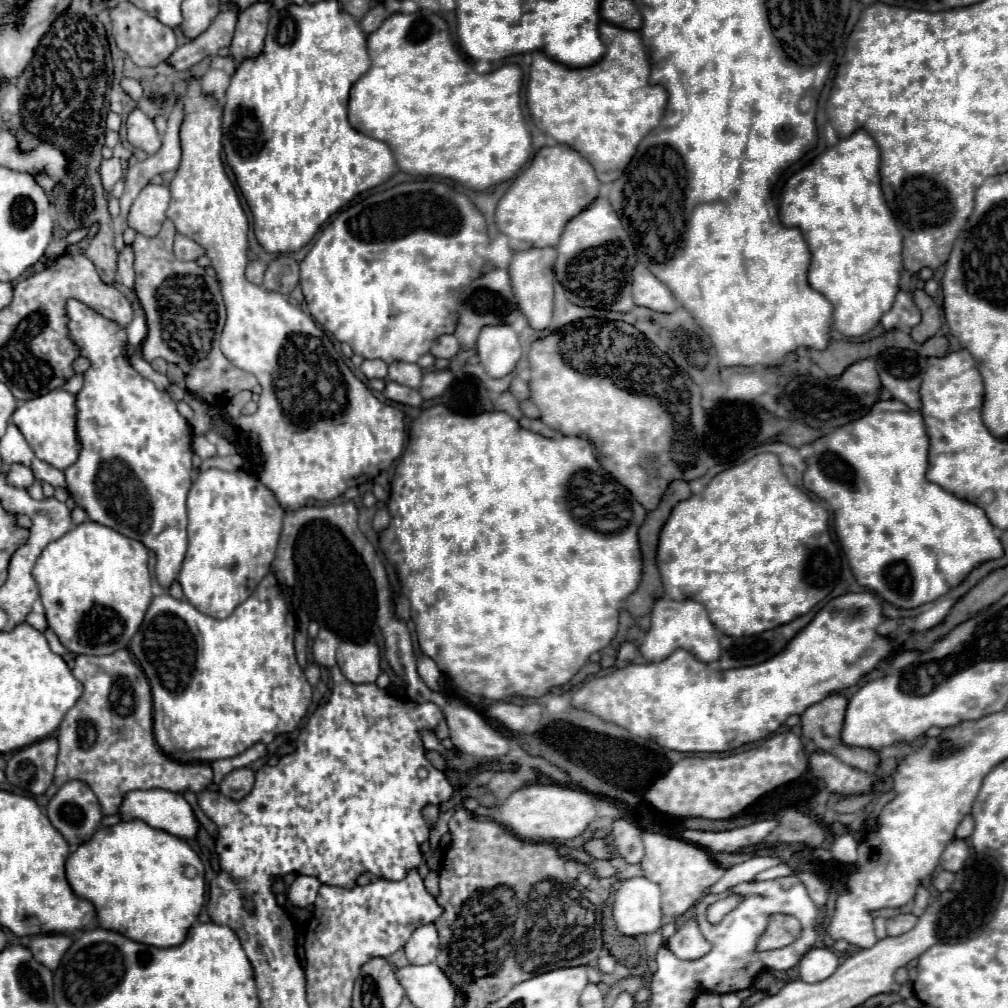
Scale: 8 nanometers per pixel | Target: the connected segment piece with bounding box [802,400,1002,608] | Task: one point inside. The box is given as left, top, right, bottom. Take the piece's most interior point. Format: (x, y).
(909, 540)

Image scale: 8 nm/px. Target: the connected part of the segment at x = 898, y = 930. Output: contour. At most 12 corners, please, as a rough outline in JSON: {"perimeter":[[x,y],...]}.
{"perimeter":[[898,914],[886,920],[888,936],[900,936],[918,922],[914,914]]}

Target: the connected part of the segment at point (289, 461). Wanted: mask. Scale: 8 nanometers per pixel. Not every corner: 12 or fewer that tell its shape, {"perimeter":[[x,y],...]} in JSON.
{"perimeter":[[186,82],[166,216],[206,250],[220,350],[262,386],[260,482],[334,500],[400,458],[404,414],[310,314],[246,280],[218,100]]}

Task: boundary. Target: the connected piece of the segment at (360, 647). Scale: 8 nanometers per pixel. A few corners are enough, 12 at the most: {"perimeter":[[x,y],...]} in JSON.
{"perimeter":[[374,642],[338,646],[336,660],[354,684],[376,682],[380,648]]}

